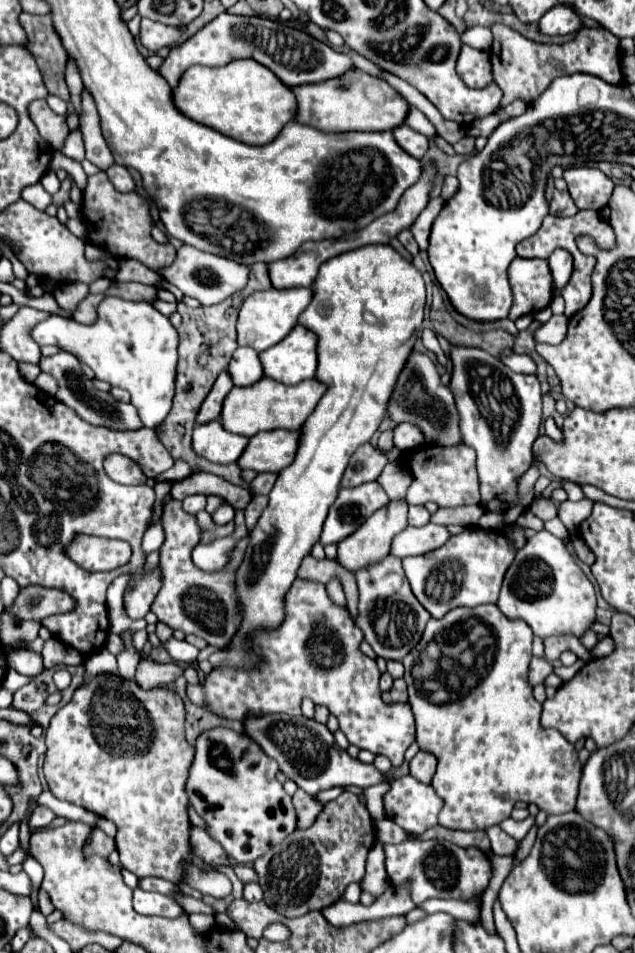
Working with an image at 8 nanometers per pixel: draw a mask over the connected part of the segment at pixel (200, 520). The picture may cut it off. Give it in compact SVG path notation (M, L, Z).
M207 511L197 513L197 525L199 525L199 529L201 529L201 543L211 543L211 541L215 541L215 539L227 537L227 535L235 529L234 521L225 523L225 525L217 525Z

